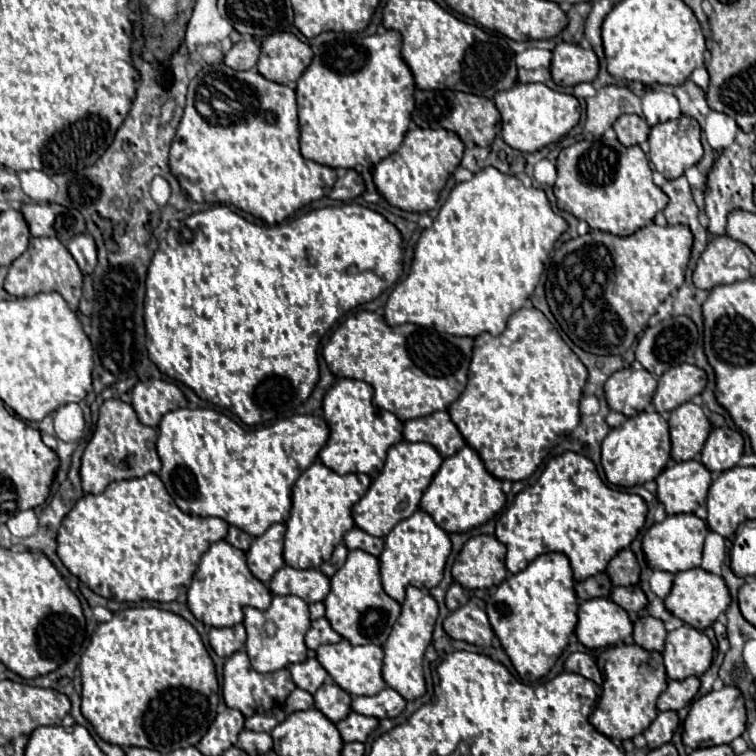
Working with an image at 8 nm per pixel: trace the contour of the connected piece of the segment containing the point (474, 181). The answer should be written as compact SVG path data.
M494 167L474 173L470 181L458 183L450 191L434 225L422 231L408 277L394 287L384 305L386 323L390 327L414 323L458 337L478 337L480 333L500 335L508 317L532 295L544 269L544 261L566 227L568 223L552 211L542 189L526 187L514 175L500 173Z

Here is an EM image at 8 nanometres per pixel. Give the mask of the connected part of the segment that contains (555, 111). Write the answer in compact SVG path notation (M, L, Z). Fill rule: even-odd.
M518 83L508 91L494 95L494 103L502 115L502 139L512 149L534 153L560 137L564 137L580 119L580 103L574 95L558 93L542 83Z

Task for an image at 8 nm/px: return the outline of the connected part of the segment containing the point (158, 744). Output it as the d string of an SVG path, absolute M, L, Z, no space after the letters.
M128 607L94 631L80 663L82 715L90 721L96 735L120 747L148 747L162 755L196 745L214 721L220 687L214 663L198 631L180 615L156 607Z

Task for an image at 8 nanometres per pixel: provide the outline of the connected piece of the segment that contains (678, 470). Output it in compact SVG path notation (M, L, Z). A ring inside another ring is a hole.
M682 461L656 477L656 497L668 515L694 513L706 503L710 471L700 461Z

